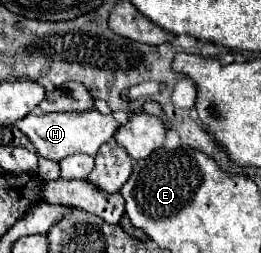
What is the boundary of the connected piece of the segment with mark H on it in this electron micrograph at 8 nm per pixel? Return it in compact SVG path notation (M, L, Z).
M96 110L66 112L66 114L42 114L42 116L38 116L36 112L30 112L22 120L18 120L16 126L32 142L38 156L60 162L62 158L66 158L70 154L76 154L76 152L94 156L96 150L100 148L100 144L112 140L112 136L116 134L118 122L112 118L112 114L102 116Z

